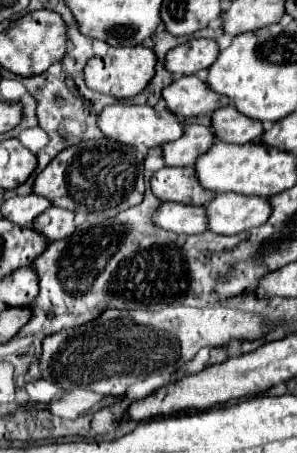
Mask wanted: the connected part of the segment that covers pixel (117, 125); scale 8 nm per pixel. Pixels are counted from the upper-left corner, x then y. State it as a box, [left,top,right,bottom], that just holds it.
[97,105,183,147]

